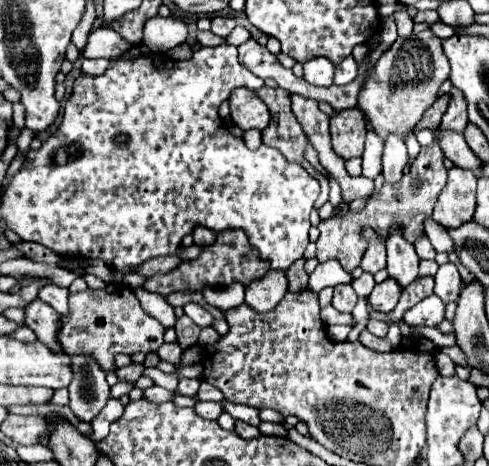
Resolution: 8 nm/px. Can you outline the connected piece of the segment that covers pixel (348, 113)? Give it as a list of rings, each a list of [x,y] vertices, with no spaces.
[[[353,107],[343,109],[331,117],[331,137],[333,137],[333,149],[343,157],[361,157],[365,147],[365,115]]]

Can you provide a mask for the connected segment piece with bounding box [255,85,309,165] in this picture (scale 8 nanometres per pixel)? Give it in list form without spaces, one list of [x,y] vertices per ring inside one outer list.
[[[265,85],[255,93],[271,111],[271,123],[263,131],[263,145],[279,149],[287,161],[301,165],[309,139],[305,137],[297,117],[291,111],[291,93]]]

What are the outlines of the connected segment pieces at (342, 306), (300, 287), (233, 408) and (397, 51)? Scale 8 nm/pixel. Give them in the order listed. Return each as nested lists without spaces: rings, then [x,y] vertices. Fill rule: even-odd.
[[[341,283],[335,285],[335,295],[333,295],[333,307],[341,313],[351,313],[357,303],[357,295],[351,287],[351,283]]]
[[[302,257],[297,259],[285,273],[287,273],[287,279],[289,279],[289,291],[291,293],[301,293],[307,289],[307,273],[303,269],[303,263],[305,259]]]
[[[229,405],[227,411],[229,411],[235,419],[241,419],[241,421],[249,423],[254,427],[258,427],[261,423],[259,411],[256,408],[246,405]]]
[[[429,29],[413,33],[409,39],[397,37],[397,41],[379,57],[379,61],[369,71],[359,93],[357,107],[367,115],[383,143],[389,135],[397,135],[405,141],[409,133],[415,133],[423,113],[435,103],[439,87],[447,77],[449,61],[441,53],[441,39],[435,37]]]

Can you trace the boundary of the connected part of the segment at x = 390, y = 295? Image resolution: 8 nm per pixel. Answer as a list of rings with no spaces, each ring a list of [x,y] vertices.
[[[387,277],[383,283],[377,283],[377,285],[375,285],[375,289],[373,289],[371,295],[369,295],[369,303],[371,303],[377,311],[389,313],[389,311],[395,309],[401,293],[403,293],[403,287],[401,287],[393,277]]]

